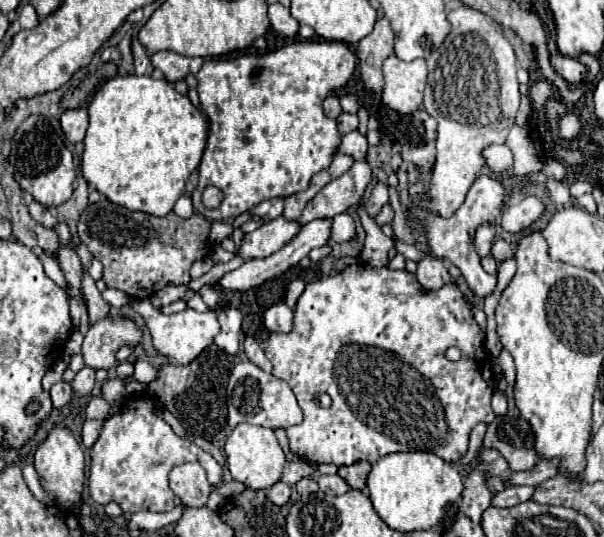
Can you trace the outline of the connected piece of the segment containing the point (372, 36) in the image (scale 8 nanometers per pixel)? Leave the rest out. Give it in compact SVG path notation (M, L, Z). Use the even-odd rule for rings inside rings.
M380 18L374 26L374 30L362 38L356 46L356 56L360 64L360 76L366 88L380 94L380 88L384 84L382 80L382 62L394 54L394 32L390 28L388 18Z

